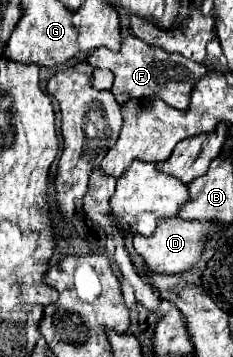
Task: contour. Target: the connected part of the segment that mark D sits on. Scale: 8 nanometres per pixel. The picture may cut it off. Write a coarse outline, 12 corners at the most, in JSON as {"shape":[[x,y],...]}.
{"shape":[[162,218],[134,250],[154,274],[180,274],[200,258],[208,226]]}

